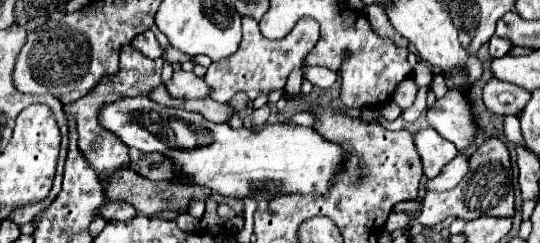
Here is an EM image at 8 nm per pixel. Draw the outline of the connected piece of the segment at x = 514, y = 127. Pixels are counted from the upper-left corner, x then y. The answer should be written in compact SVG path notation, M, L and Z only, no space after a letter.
M504 116L504 134L510 142L518 142L524 144L522 140L522 132L520 132L520 122L518 116Z

